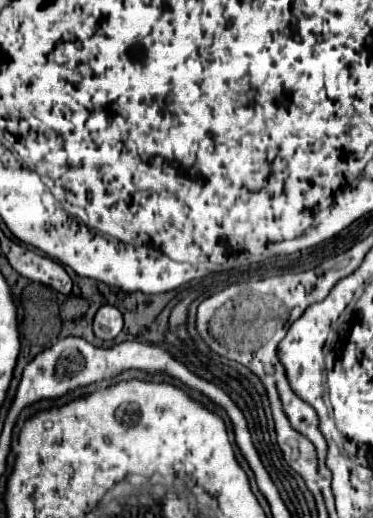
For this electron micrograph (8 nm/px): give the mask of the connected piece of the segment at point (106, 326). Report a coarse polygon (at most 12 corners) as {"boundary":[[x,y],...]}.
{"boundary":[[112,305],[94,317],[94,335],[112,341],[122,331],[122,313]]}

